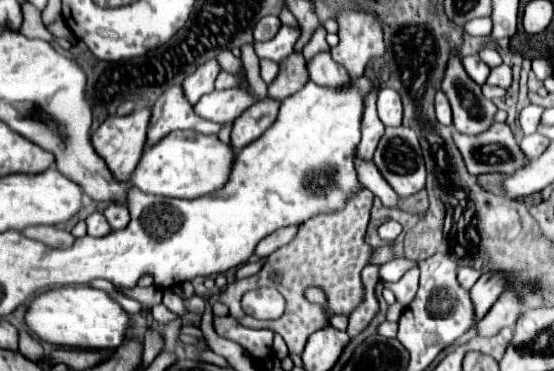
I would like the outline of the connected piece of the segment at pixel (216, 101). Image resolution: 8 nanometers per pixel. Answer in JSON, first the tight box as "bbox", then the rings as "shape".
{"bbox":[194,89,258,123],"shape":[[[224,89],[224,91],[212,91],[200,99],[200,103],[194,107],[194,111],[210,121],[216,123],[232,123],[236,117],[244,113],[250,105],[254,105],[258,97],[252,91],[240,91],[240,89]]]}

